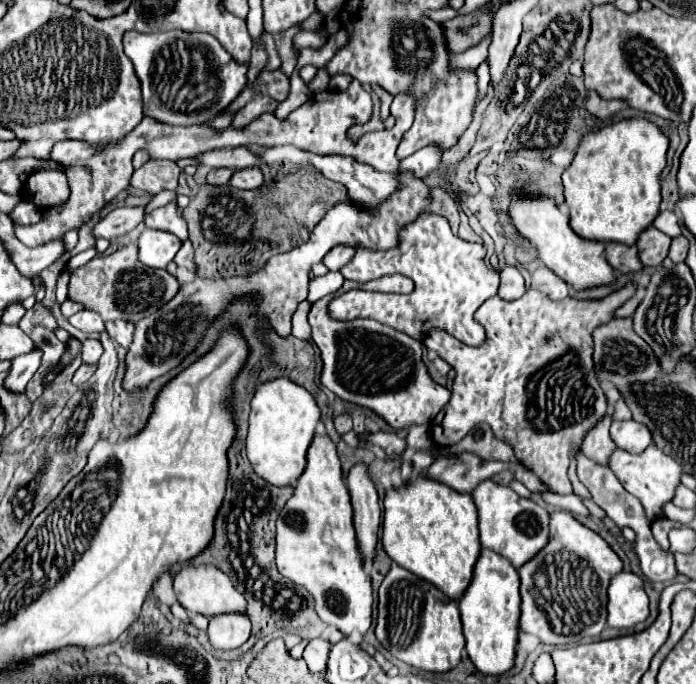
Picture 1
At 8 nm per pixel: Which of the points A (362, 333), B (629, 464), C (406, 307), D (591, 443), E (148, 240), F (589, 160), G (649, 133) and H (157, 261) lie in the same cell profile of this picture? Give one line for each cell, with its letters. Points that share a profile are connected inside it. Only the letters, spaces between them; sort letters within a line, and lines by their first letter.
A
B
C
D
E H
F G

